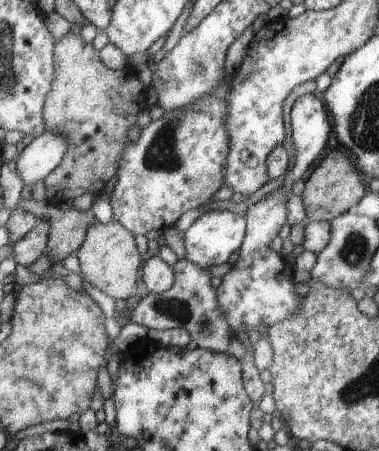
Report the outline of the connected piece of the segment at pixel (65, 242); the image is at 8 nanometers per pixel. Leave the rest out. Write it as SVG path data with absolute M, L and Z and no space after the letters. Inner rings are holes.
M74 208L58 211L54 223L49 222L49 230L44 251L52 261L61 261L72 251L76 251L85 238L89 225L94 222L90 209L77 211Z

